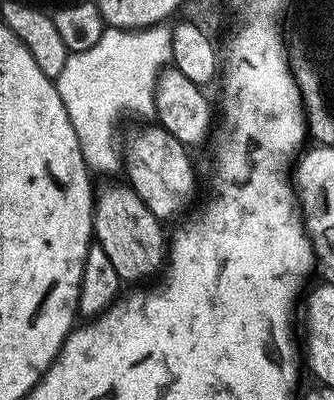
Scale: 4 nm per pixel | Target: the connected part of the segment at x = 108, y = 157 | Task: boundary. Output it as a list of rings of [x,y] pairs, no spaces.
[[[166,24],[145,28],[107,28],[84,52],[71,54],[64,72],[56,80],[58,95],[76,128],[80,152],[87,167],[95,175],[110,174],[120,164],[120,146],[114,139],[114,129],[125,114],[154,114],[154,90],[159,75],[171,61],[172,30]]]

